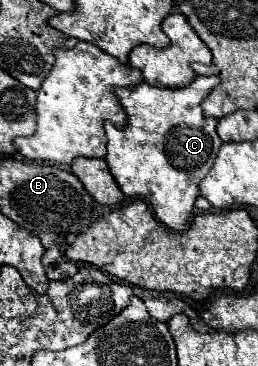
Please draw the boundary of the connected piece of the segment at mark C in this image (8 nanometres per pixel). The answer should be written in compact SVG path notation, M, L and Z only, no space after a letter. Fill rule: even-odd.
M195 76L189 86L183 88L159 88L145 82L139 82L131 88L115 88L115 94L127 114L127 124L123 128L115 128L113 124L105 124L107 134L107 156L105 162L109 170L129 198L143 198L155 212L155 216L169 228L181 230L187 224L187 218L193 210L193 202L199 196L199 180L209 172L213 160L219 152L221 138L215 132L217 120L205 118L201 110L203 98L219 84L217 76Z

